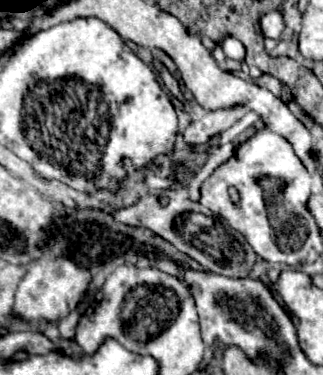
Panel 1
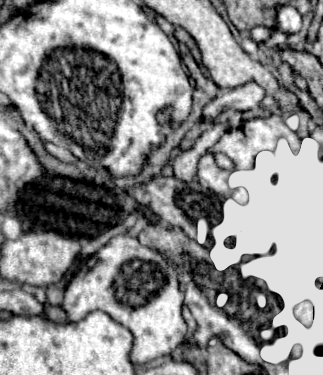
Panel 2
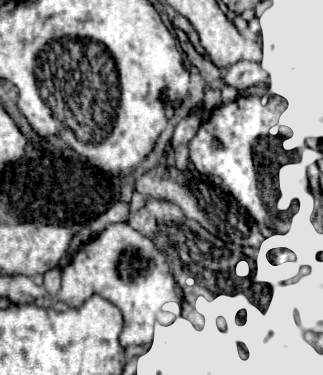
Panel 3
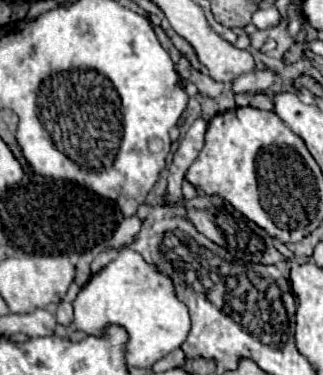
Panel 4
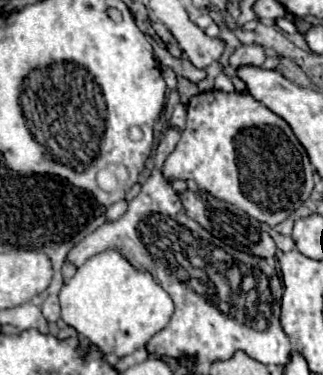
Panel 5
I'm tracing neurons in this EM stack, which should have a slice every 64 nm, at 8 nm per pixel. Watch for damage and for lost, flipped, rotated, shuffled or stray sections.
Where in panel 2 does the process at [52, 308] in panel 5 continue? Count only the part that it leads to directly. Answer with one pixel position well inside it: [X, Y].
[56, 293]

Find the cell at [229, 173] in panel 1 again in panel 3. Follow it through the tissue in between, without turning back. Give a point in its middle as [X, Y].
[263, 162]

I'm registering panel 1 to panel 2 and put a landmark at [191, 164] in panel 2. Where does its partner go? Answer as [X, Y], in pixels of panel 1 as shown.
[186, 187]

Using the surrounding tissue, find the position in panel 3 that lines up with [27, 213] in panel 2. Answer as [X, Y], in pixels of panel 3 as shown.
[24, 195]

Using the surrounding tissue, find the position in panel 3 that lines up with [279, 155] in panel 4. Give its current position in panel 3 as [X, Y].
[275, 143]

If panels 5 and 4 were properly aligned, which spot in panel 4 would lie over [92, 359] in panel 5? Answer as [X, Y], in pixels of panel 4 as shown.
[105, 371]

